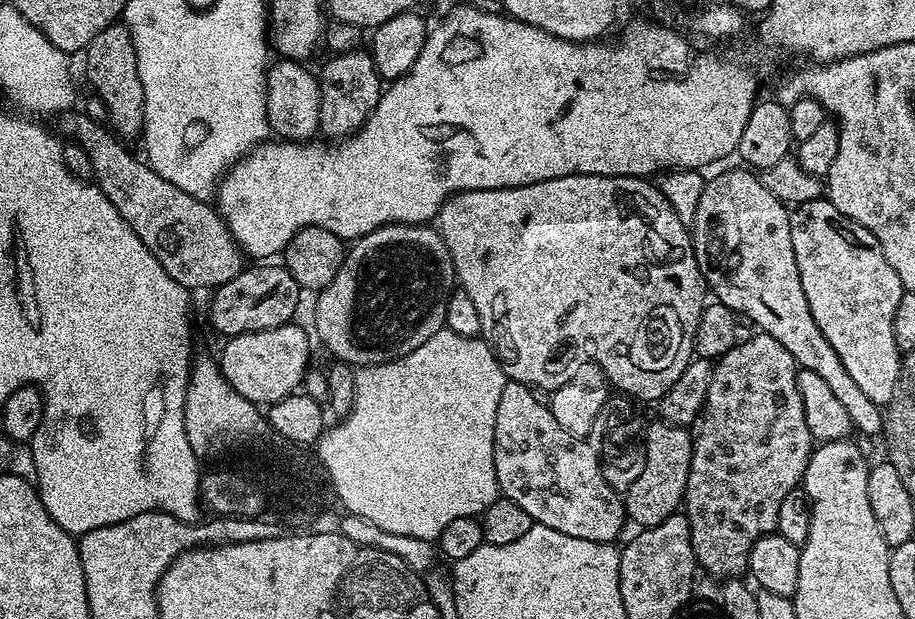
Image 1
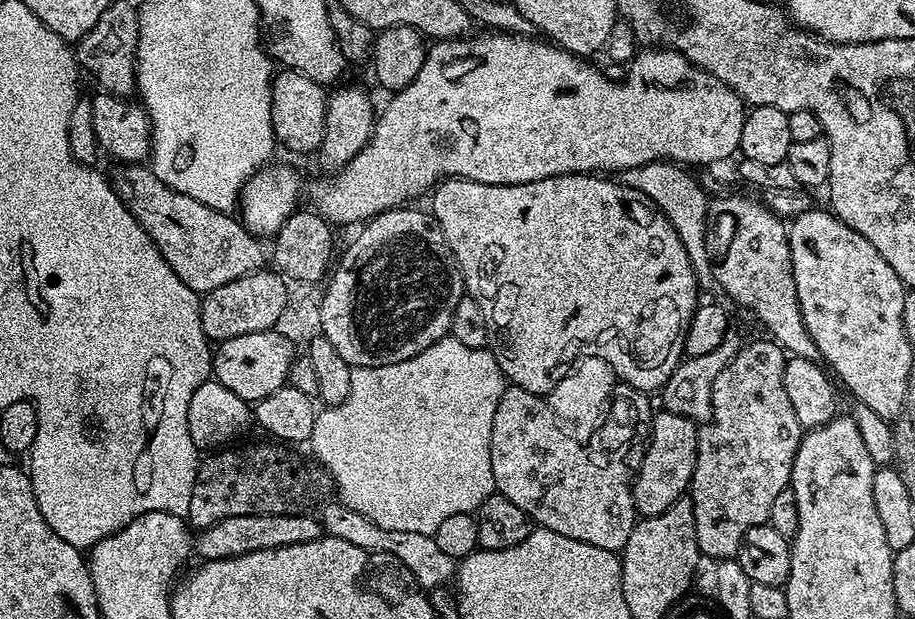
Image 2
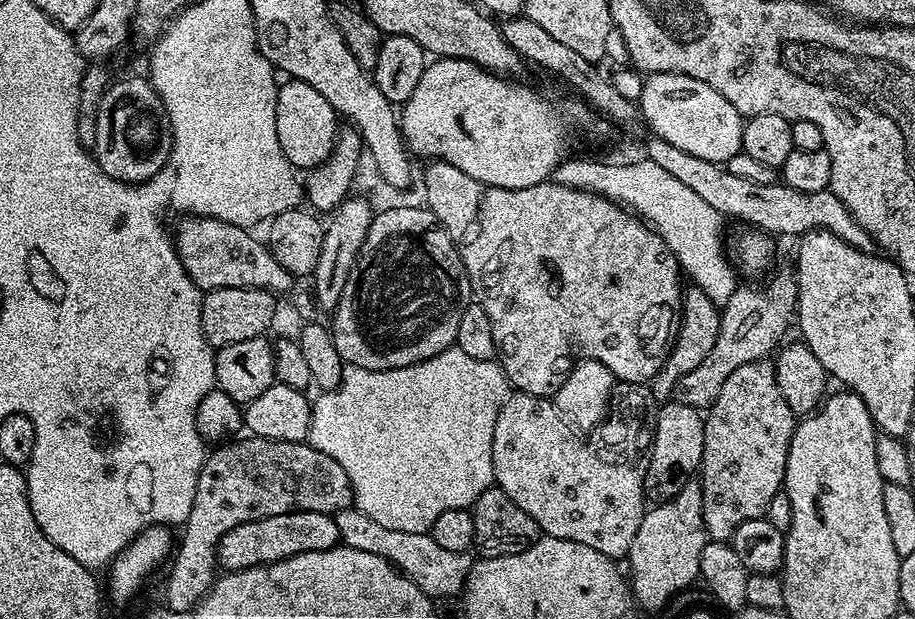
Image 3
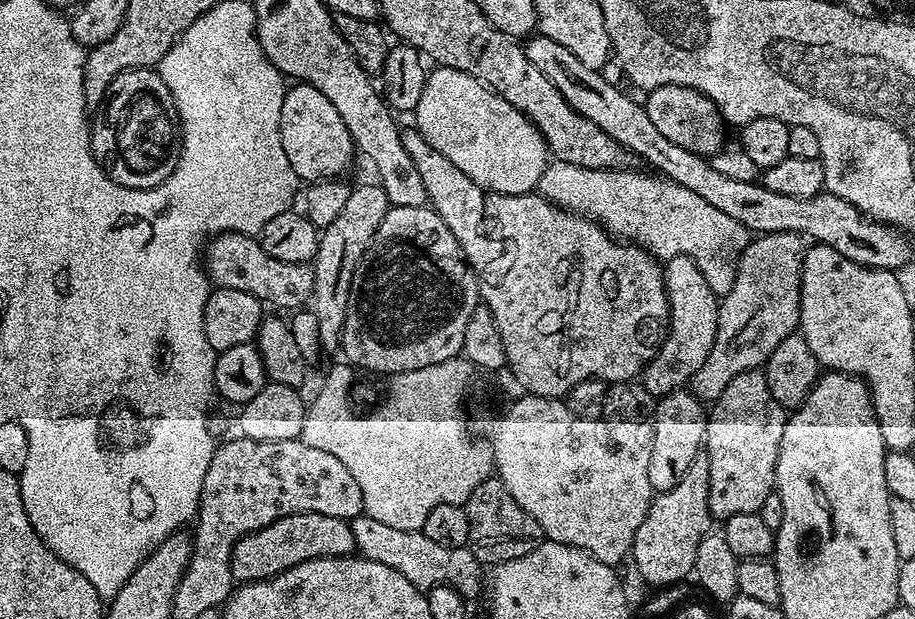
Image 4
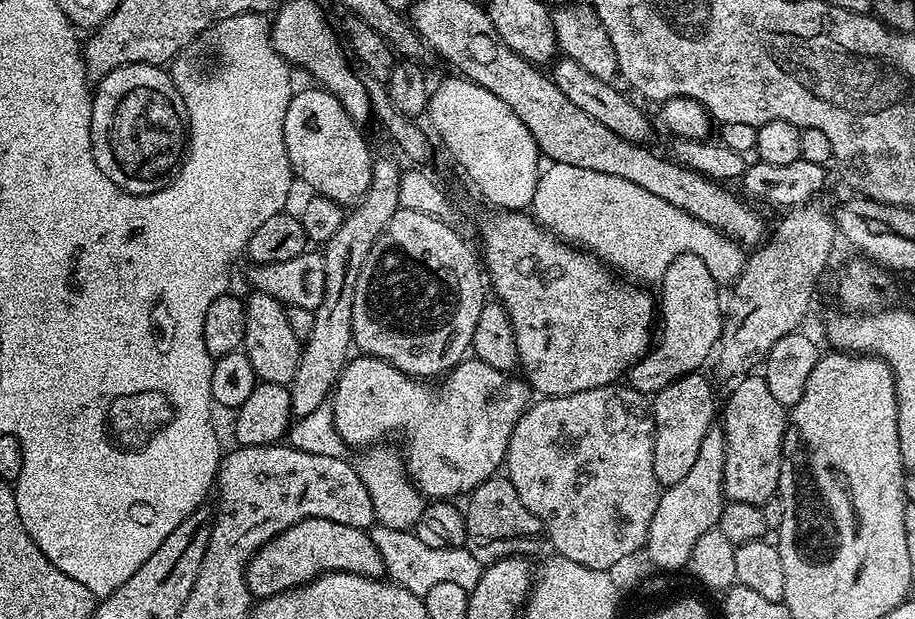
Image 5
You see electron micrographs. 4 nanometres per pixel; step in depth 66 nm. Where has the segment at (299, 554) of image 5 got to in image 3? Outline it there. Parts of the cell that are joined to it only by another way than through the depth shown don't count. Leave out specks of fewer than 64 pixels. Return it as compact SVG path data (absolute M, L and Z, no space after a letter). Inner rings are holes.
M287 512L264 516L260 520L242 522L221 538L216 548L219 563L229 572L241 572L244 568L256 568L259 564L273 564L294 554L306 554L314 550L328 550L341 543L335 515L326 512Z

